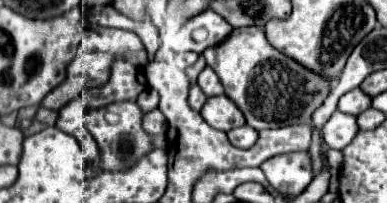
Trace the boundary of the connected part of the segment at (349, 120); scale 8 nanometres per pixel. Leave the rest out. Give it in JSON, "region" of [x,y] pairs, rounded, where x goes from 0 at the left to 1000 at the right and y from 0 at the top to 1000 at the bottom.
{"region":[[[868,542],[853,571],[853,591],[832,621],[832,680],[863,739],[894,729],[910,700],[910,680],[920,670],[920,650],[925,650],[920,581],[899,571],[899,562],[879,552],[879,542]]]}

